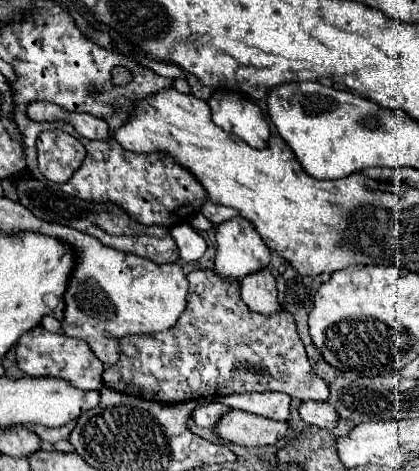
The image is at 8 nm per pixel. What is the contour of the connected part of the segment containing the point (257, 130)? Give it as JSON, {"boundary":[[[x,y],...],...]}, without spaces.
{"boundary":[[[216,91],[210,97],[208,105],[212,109],[212,121],[226,133],[238,135],[254,149],[266,147],[270,137],[270,125],[256,103],[238,93]]]}

